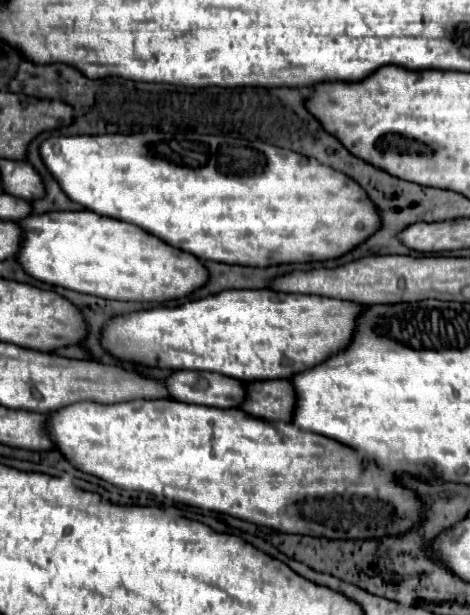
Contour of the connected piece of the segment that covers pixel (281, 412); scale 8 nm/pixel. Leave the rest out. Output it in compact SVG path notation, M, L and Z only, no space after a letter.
M258 380L248 384L248 404L242 410L266 420L292 422L294 408L296 392L290 380Z

